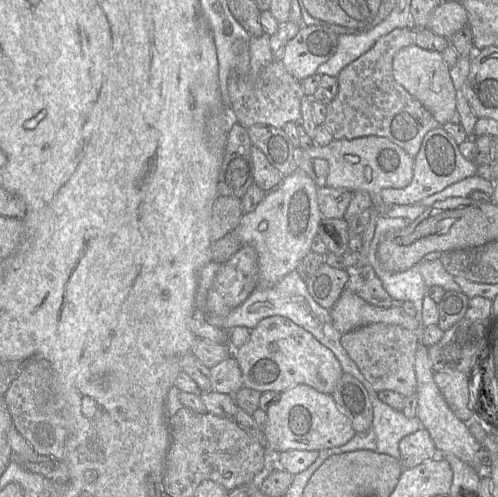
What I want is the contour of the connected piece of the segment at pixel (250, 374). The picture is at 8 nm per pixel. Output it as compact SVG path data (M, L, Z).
M283 316L262 319L250 330L249 340L233 350L242 374L243 387L258 392L281 393L299 384L331 395L342 374L340 362L333 352L322 345L311 333Z

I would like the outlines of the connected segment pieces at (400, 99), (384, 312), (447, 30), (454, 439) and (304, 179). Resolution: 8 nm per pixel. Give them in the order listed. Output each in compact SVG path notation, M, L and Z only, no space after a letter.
M394 29L380 37L368 51L339 72L338 91L334 99L326 105L326 119L323 123L334 139L354 139L370 135L385 137L415 157L424 136L430 130L441 126L433 115L394 79L394 55L411 44L412 29Z
M344 288L330 309L332 324L341 334L373 323L386 323L417 331L420 321L408 315L400 304L389 308L374 306Z
M442 1L432 12L427 28L449 39L465 25L468 25L468 13L463 5L455 1Z
M419 343L415 355L416 394L418 396L416 417L423 424L437 448L439 454L453 454L470 466L473 466L475 454L482 445L470 432L465 422L461 421L450 409L439 388L434 382L434 370L428 356L428 347Z
M297 169L267 192L254 211L243 213L236 235L242 245L249 245L257 252L257 288L274 286L286 274L296 270L300 261L311 251L312 240L323 219L317 190L314 181L304 171Z

